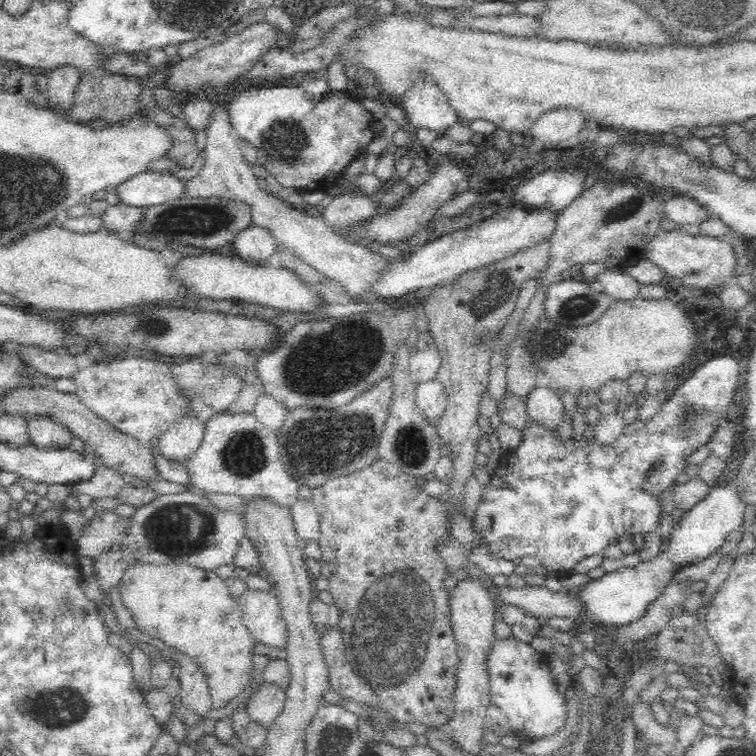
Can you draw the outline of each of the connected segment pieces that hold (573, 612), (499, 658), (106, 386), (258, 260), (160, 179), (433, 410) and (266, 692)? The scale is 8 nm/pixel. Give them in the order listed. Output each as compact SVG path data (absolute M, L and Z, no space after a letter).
M494 583L496 592L490 595L492 600L500 600L504 605L516 606L528 616L549 619L560 616L576 619L581 616L578 605L567 600L564 592L555 593L544 585L525 585L522 588L512 588Z
M513 636L492 638L483 668L486 669L490 702L508 716L514 732L524 732L528 739L546 738L564 725L566 710L563 695L557 691L548 656L534 649L530 643Z
M138 354L111 358L103 363L94 362L80 369L74 377L75 396L86 408L119 432L147 444L158 439L179 418L189 402L179 394L166 363L145 359Z
M250 226L238 232L227 251L252 265L262 265L274 259L277 242L272 233L261 226Z
M145 170L112 188L123 205L147 207L182 195L182 184L183 181L174 175Z
M437 377L415 383L415 400L418 409L424 414L428 424L436 421L445 410L446 392Z
M260 683L260 688L250 696L247 711L254 722L268 727L274 716L282 710L285 690L272 683Z

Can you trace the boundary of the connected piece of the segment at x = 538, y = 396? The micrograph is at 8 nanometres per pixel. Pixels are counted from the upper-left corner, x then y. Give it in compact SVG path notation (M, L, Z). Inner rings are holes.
M540 380L524 400L528 417L536 423L557 428L566 418L565 407L559 398L558 392Z

